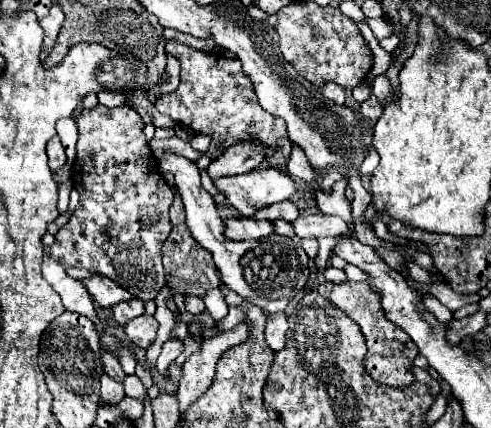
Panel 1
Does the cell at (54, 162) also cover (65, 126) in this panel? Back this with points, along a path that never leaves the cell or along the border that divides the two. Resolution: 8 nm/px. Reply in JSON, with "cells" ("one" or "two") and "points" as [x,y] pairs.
{"cells":"two","points":[[57,136],[59,136],[59,139],[61,140],[63,147],[65,148],[67,163]]}

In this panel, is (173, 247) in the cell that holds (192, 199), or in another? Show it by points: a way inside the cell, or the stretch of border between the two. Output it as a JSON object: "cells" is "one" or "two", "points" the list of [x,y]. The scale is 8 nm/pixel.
{"cells":"two","points":[[178,192],[186,211],[186,222],[191,235],[197,240],[197,243],[200,243],[212,253],[215,267],[217,267],[220,276]]}

